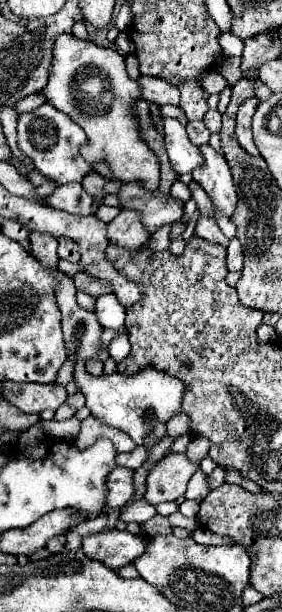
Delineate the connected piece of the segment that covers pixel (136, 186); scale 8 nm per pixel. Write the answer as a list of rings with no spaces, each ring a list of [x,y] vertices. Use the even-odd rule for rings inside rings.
[[[127,183],[117,193],[123,209],[141,211],[141,221],[147,231],[175,223],[183,217],[183,203],[161,189],[147,189],[143,183]]]

